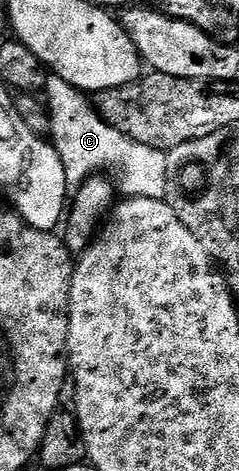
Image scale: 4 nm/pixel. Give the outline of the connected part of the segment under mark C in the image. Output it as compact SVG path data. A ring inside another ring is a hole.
M51 73L48 74L46 79L46 85L43 90L43 97L46 104L46 111L48 113L49 117L49 141L54 145L54 148L57 149L58 157L61 158L61 163L65 168L65 179L66 179L66 191L68 196L74 197L77 192L80 191L82 187L82 183L84 180L91 177L91 175L96 174L100 171L113 171L117 173L117 177L115 176L116 182L118 183L117 187L118 190L128 198L138 198L138 199L149 199L149 200L164 200L167 195L167 187L169 185L169 163L167 159L169 159L168 154L164 151L153 149L153 147L149 147L147 145L141 145L140 142L135 142L129 137L125 137L123 133L121 133L117 128L109 125L107 122L104 121L103 118L99 115L98 111L95 110L94 104L90 101L90 98L79 88L73 87L69 85L67 81L65 81L64 78L61 78L61 76Z

